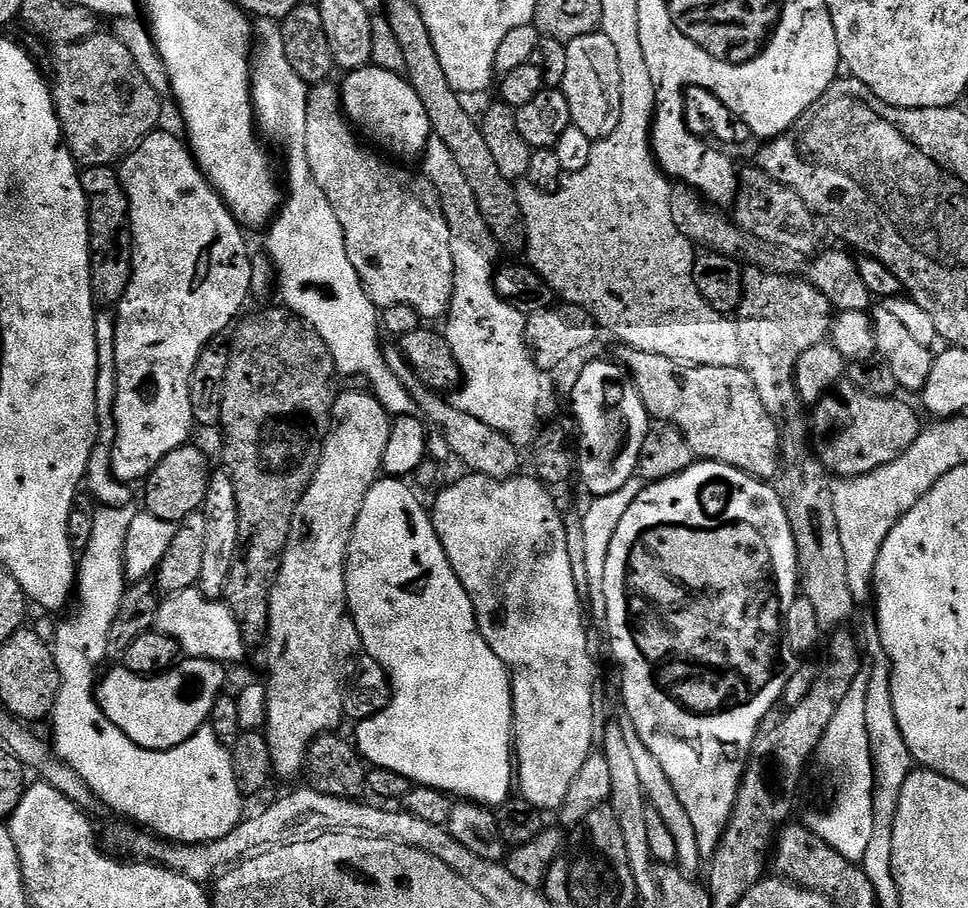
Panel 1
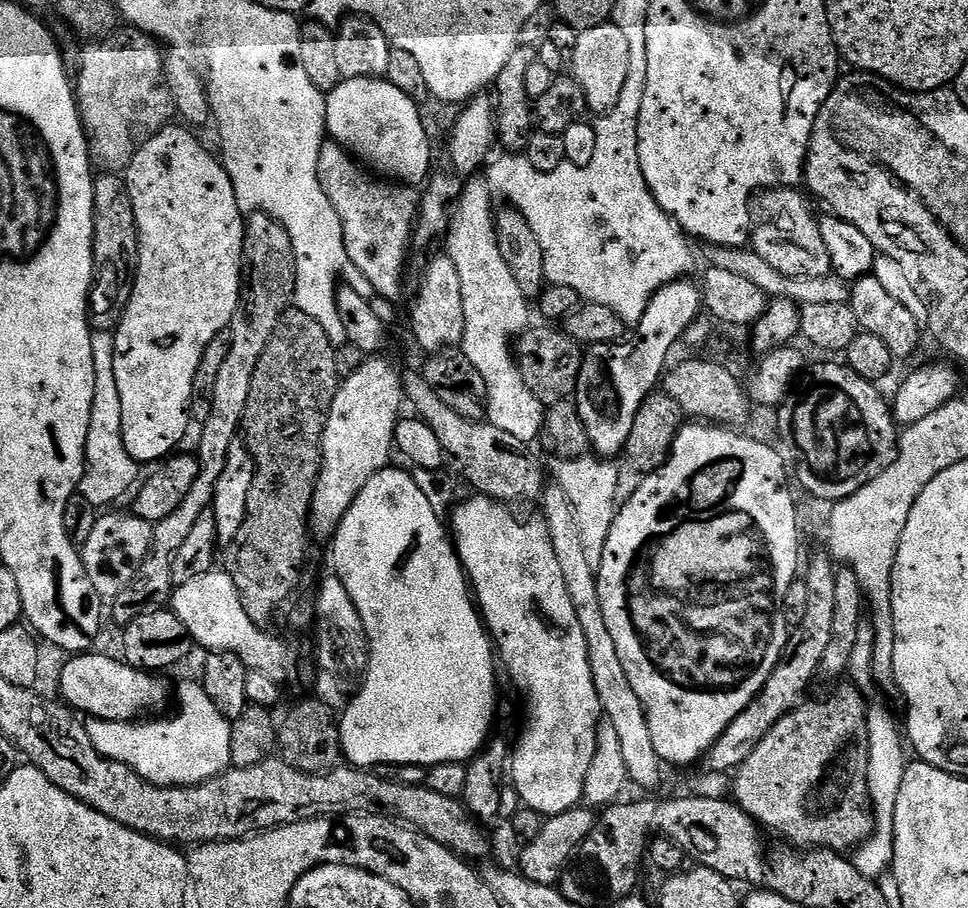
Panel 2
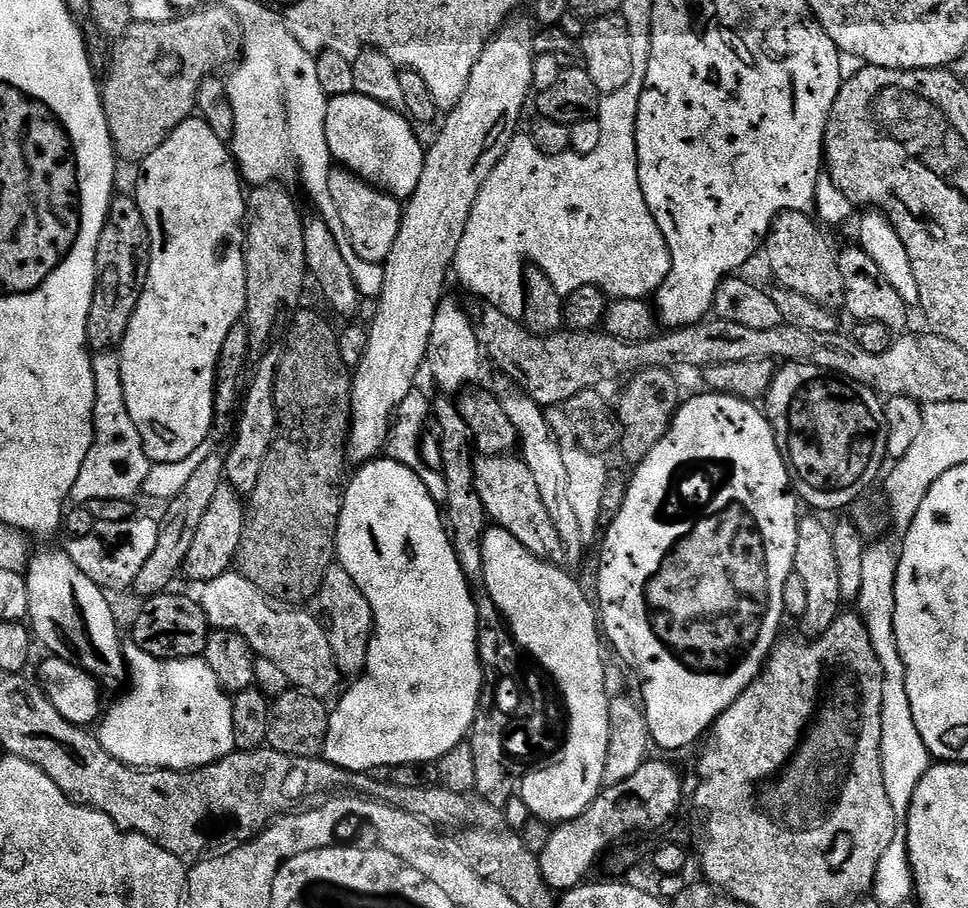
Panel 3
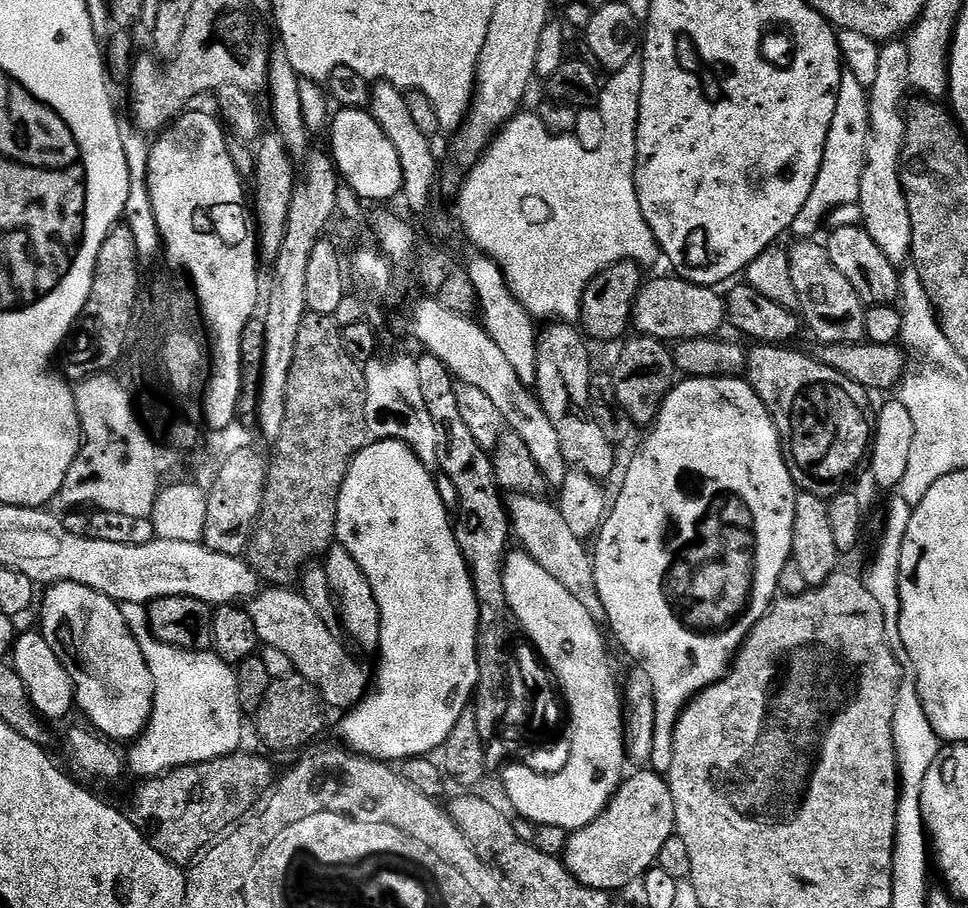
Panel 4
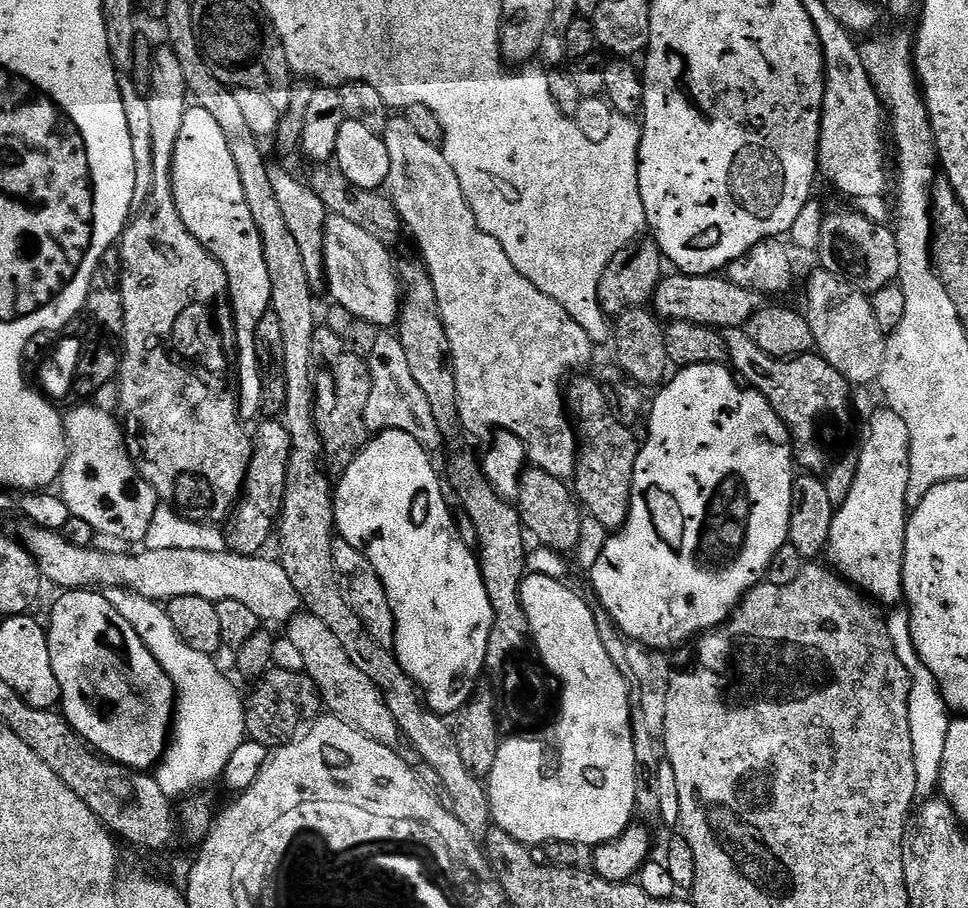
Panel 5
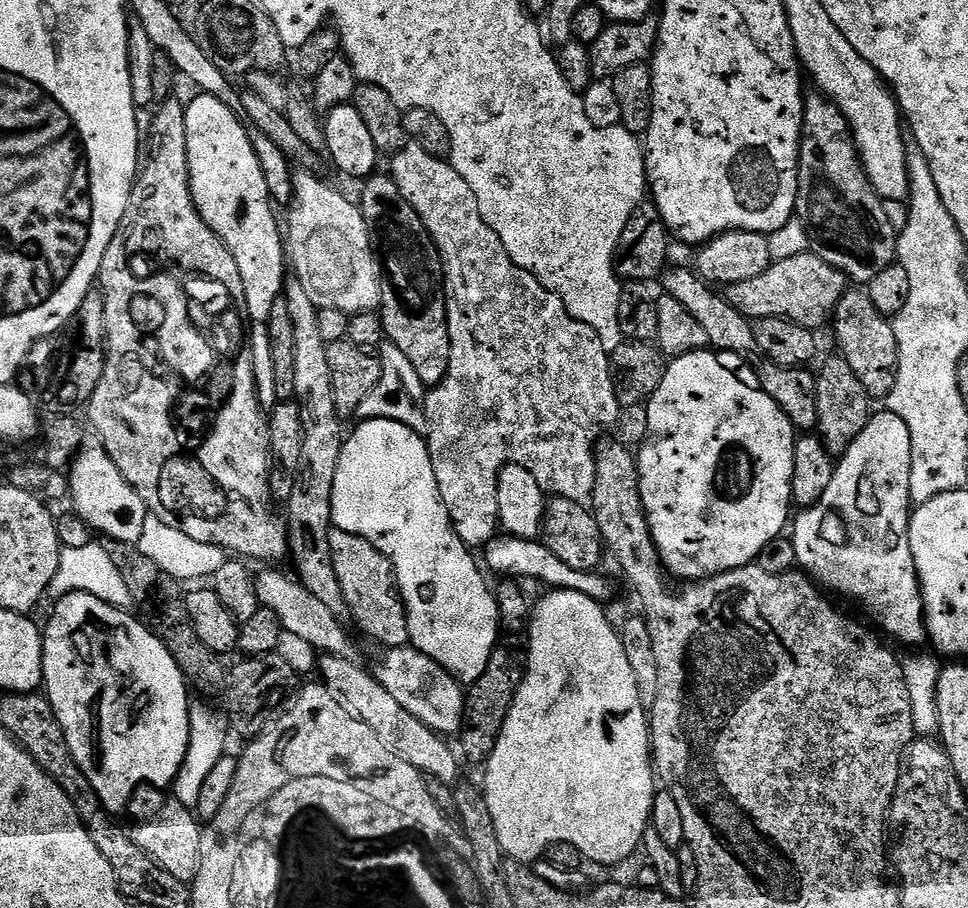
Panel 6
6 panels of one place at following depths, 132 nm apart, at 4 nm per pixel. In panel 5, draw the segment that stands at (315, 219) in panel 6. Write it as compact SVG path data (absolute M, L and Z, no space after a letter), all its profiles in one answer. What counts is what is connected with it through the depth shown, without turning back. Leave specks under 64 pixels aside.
M329 215L325 222L324 232L324 279L326 289L332 295L331 299L337 304L346 306L350 314L357 320L365 320L376 325L377 329L384 330L389 326L395 325L400 314L402 303L402 285L394 271L394 260L389 245L378 242L374 234L366 234L362 226L354 226L354 222L346 222L346 218L338 218Z

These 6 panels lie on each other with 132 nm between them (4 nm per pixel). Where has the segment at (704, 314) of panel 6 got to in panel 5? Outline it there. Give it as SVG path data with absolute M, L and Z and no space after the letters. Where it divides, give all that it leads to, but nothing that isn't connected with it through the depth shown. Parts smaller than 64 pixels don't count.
M726 328L722 335L727 352L726 360L734 369L735 375L745 385L764 395L780 421L787 426L788 435L792 437L795 463L799 467L801 464L805 473L823 473L837 459L836 447L847 434L848 423L852 420L848 380L842 378L842 374L838 374L838 370L834 370L834 366L830 366L830 362L823 360L819 354L778 360L775 356L766 354L766 350L758 350L758 346L750 342L750 334L746 334L743 328Z

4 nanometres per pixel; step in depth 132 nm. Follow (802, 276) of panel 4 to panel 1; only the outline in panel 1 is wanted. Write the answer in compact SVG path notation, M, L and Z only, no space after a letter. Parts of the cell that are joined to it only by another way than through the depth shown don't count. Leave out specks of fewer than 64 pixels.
M749 166L745 172L743 169L739 177L740 184L736 187L734 201L736 225L743 232L762 242L786 250L798 250L798 254L811 257L817 251L817 221L806 206L806 202L802 202L800 195L793 188L787 188L782 182L770 178L770 174L766 174L761 168L755 166Z

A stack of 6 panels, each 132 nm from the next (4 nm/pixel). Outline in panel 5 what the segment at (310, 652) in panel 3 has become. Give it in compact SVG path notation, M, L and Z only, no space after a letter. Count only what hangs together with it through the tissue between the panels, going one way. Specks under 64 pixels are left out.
M301 611L287 621L286 638L298 650L298 654L304 663L304 672L310 677L320 689L320 698L323 707L331 715L346 722L346 726L354 726L362 734L366 734L372 740L377 740L379 744L395 745L396 739L401 739L400 727L396 725L394 714L386 706L378 686L350 662L346 655L346 650L342 650L342 645L338 643L338 638L330 634L328 627L318 618L314 618L307 612Z

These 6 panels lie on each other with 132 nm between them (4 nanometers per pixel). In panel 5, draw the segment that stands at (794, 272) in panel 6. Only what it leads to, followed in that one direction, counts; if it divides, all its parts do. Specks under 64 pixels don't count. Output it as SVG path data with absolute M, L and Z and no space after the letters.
M683 274L665 275L656 287L650 301L661 321L682 320L688 323L704 324L706 327L723 330L726 328L743 328L744 324L761 307L761 293L738 286L728 280L727 275L686 276Z

